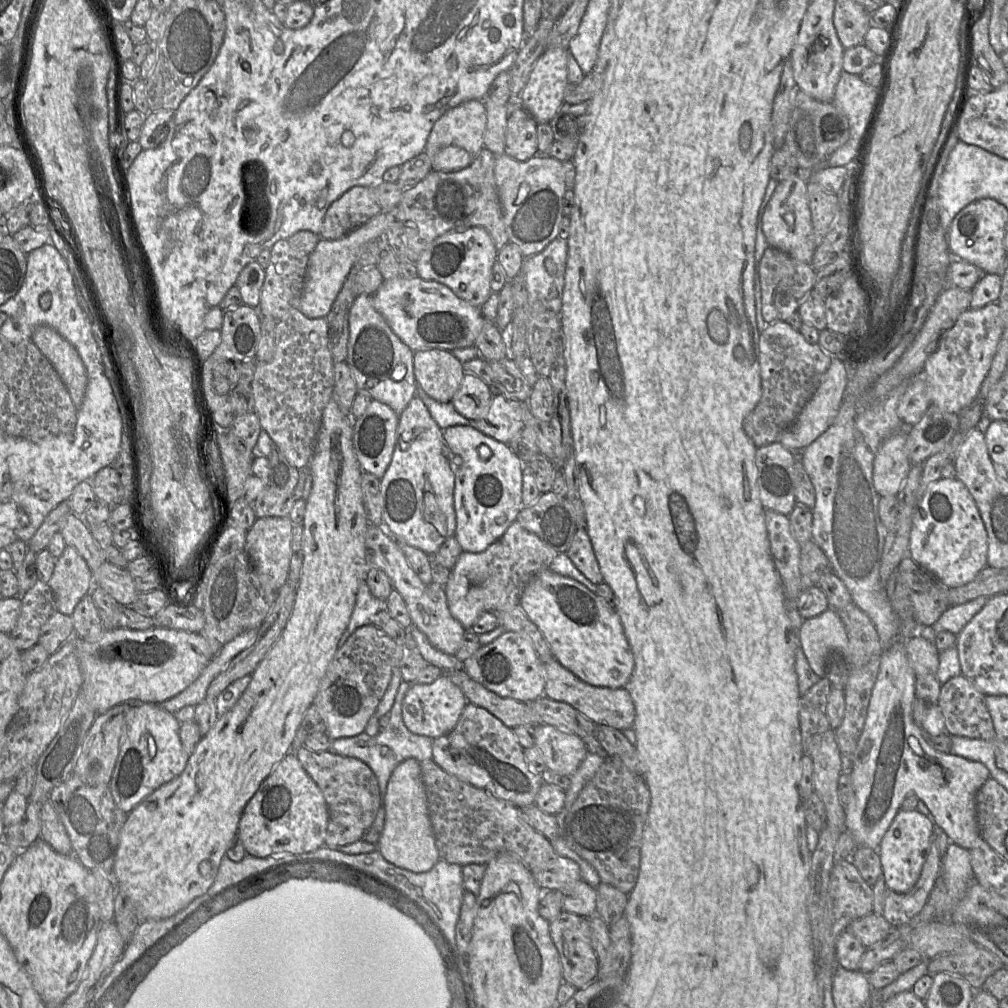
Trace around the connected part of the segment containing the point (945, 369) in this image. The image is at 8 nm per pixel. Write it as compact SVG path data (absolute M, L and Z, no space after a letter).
M990 303L979 309L968 308L955 324L943 333L936 349L926 359L924 378L930 405L943 411L959 414L977 397L981 384L989 371L1002 334L1000 308Z

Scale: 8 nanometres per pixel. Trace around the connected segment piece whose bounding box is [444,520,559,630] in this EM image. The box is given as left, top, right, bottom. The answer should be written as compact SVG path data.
M515 520L503 536L484 551L463 551L459 555L444 586L451 615L466 630L471 630L482 613L508 611L520 605L521 594L526 585L539 572L548 569L558 554Z

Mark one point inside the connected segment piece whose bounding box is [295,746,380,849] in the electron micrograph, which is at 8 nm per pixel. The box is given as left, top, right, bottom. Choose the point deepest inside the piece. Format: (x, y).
(350, 788)

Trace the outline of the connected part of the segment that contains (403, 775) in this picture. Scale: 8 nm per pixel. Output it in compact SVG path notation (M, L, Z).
M409 758L399 763L388 781L385 799L385 823L377 850L397 867L423 873L439 861L434 832L429 817L428 802L422 781L420 762Z

